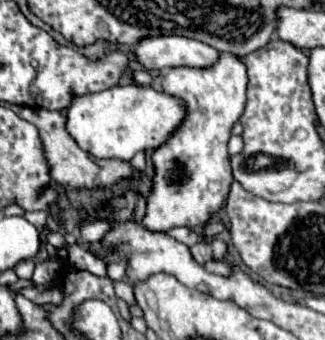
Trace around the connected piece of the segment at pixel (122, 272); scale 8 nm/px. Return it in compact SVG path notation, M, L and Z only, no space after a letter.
M122 260L119 263L112 263L107 266L107 274L113 281L122 280L126 275L127 261Z

